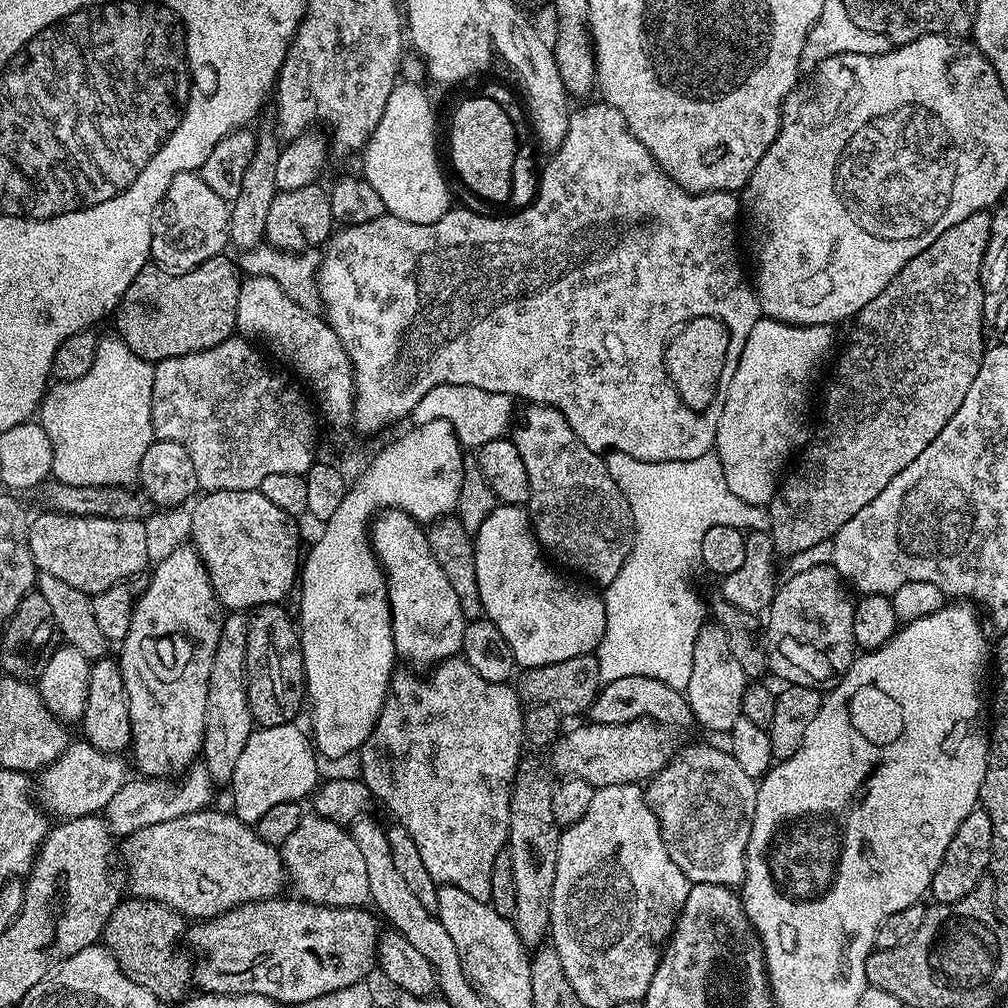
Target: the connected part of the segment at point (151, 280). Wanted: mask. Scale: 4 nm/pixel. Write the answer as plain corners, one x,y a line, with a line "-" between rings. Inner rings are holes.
224,254
215,256
188,272
167,272
159,266
143,268
138,278
130,282
126,294
122,294
120,304
115,310
115,331
119,339
124,340
126,346
130,346
134,354
138,354
138,358
153,362
201,352
218,346
218,342
230,339
237,331
236,311
242,273
237,267
237,261
232,258
227,260
226,257

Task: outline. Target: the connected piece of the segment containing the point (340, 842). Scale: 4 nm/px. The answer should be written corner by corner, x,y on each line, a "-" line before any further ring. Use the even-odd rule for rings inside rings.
306,814
298,822
298,830
286,838
279,849
284,860
286,876
296,883
303,899
311,904
325,904
331,908
359,908
368,900
366,858
362,858
351,831
343,824
335,824
315,814

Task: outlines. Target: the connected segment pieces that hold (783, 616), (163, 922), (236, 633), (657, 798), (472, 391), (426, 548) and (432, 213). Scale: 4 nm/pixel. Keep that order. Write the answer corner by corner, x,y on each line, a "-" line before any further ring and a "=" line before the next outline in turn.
831,563
816,564
813,568
804,568
801,572
794,573
785,584
783,581
777,587
776,596
766,613
766,631
762,639
768,654
768,672
784,680
780,682
785,685
797,684
817,690
823,689
823,684
828,686
839,680
852,665
857,651
854,642
855,609
854,596
849,585
=
124,898
114,914
110,914
110,922
106,922
102,943
112,951
130,982
146,986
146,990
153,992
165,1005
176,1006
189,995
194,984
194,964
189,953
176,953
176,947
182,944
185,936
184,913
176,912
162,902
=
236,610
225,615
222,634
218,634
218,650
214,650
214,662
210,662
202,763
208,767
212,783
216,786
231,785
234,766
238,763
242,750
246,750
246,738
250,738
254,731
252,711
248,705
247,633
248,616
243,611
=
692,744
680,753
677,751
664,769
647,781
646,799
658,818
666,850
670,850
670,858
674,858
678,870
682,870
688,880
693,884
740,886
744,883
744,859
754,822
758,784
750,778
750,774
742,771
738,762
734,762
731,752
720,748
711,748
708,744
=
447,384
446,386
434,386
430,394
424,395
422,402
414,406
411,419
416,424
425,424
435,420
450,422
450,426
454,426
454,432
461,448
479,450
482,446
486,446
486,442
505,439
510,428
508,422
512,418
512,404
514,405
513,397
506,394
478,390
478,386
=
389,508
373,519
370,539
372,550
388,580
388,601
392,610
392,633
397,657
412,666
435,666
443,660
453,659
464,647
466,621
462,606
458,606
458,594
454,594
442,566
438,566
438,558
434,558
428,533
421,521
406,512
=
397,83
378,126
374,126
374,134
362,149
362,175
378,190
387,215
414,224
438,222
450,211
448,184
436,157
436,112
422,89
420,84

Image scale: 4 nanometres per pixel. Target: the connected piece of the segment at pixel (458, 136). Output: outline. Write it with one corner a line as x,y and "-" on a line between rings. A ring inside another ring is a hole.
481,94
462,101
452,112
448,144
452,147
452,168
460,175
461,182
474,195
492,204
507,205
511,198
511,175
518,139
506,111

